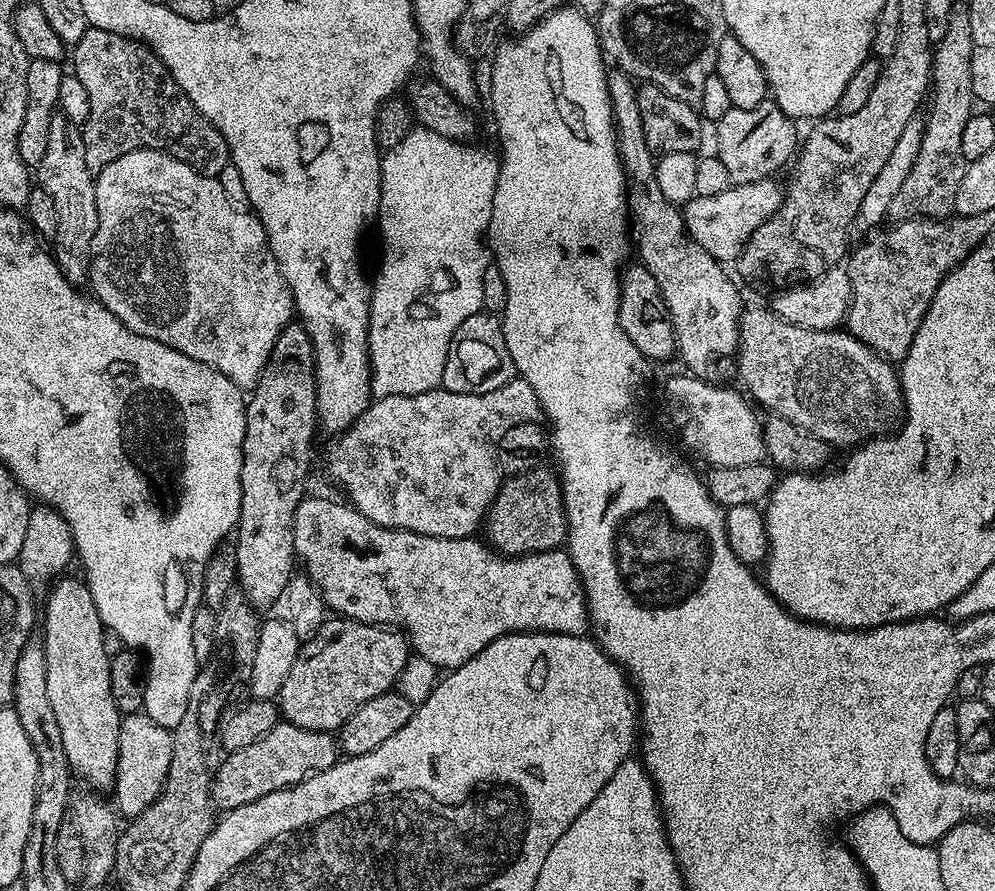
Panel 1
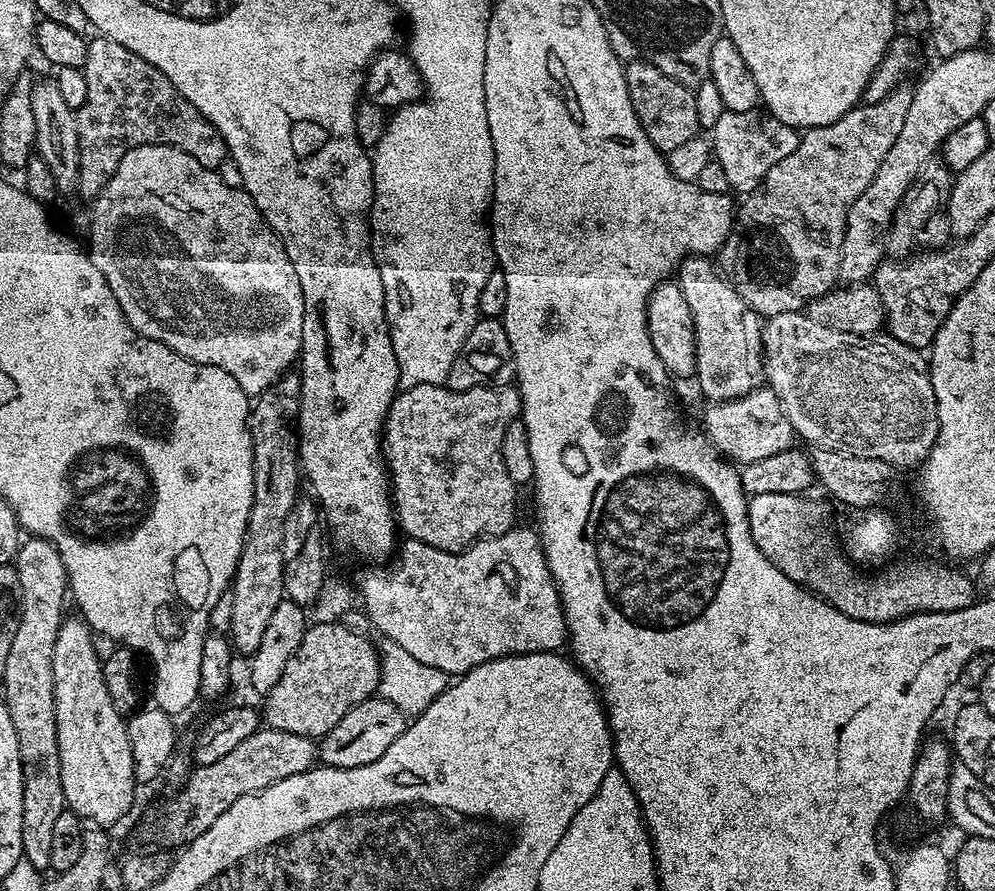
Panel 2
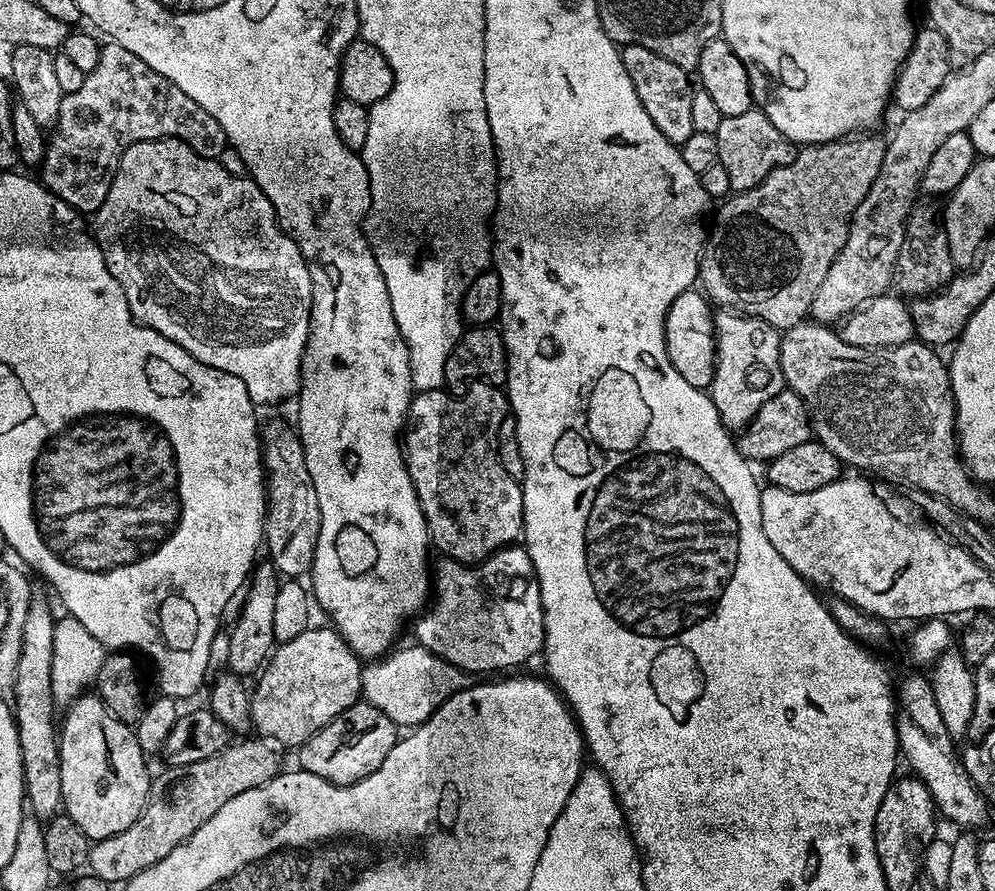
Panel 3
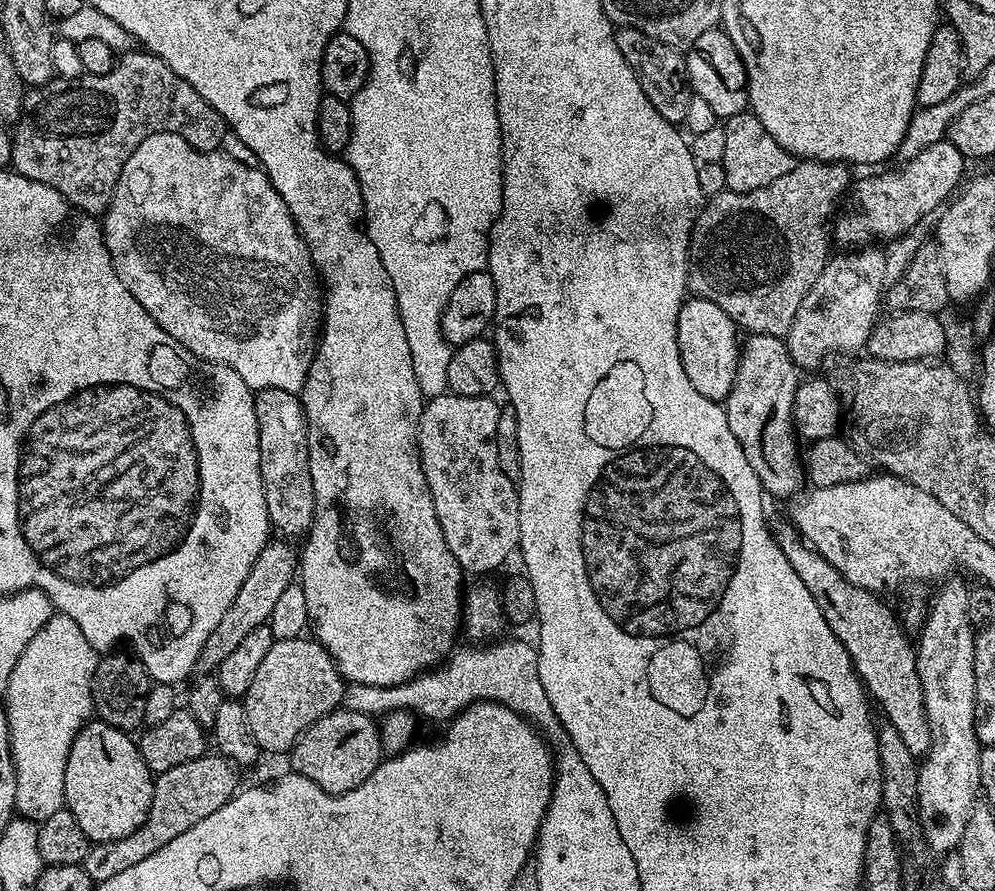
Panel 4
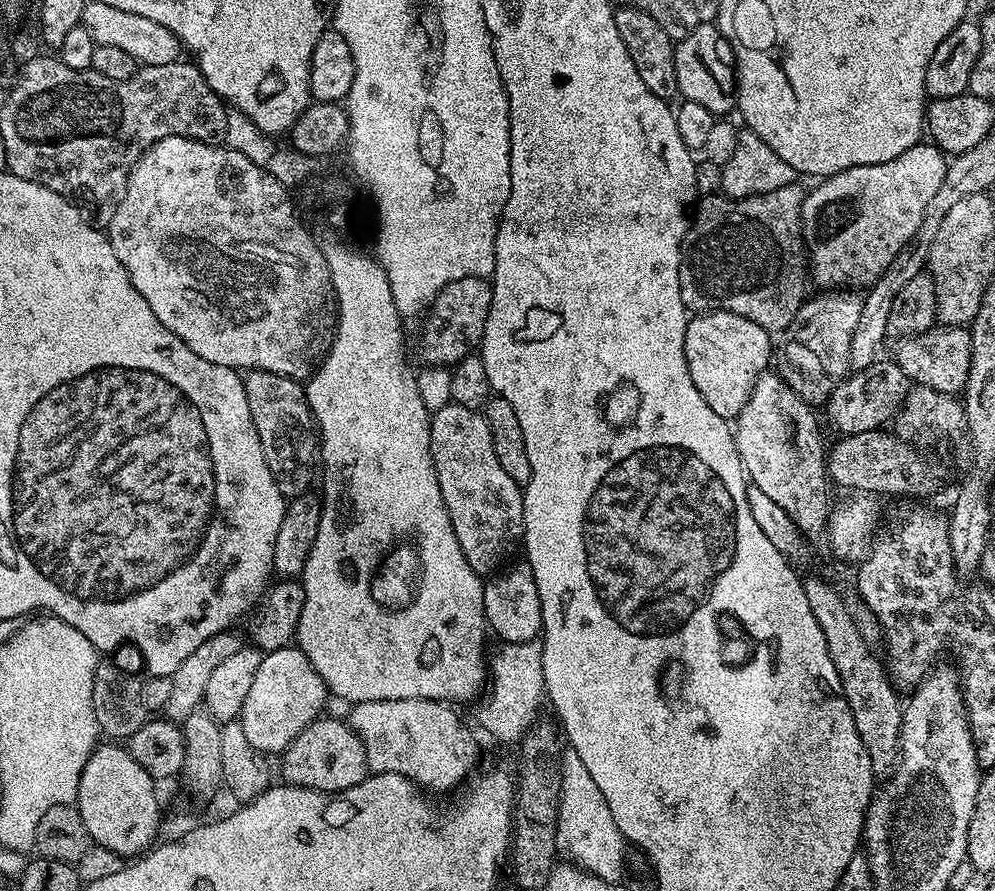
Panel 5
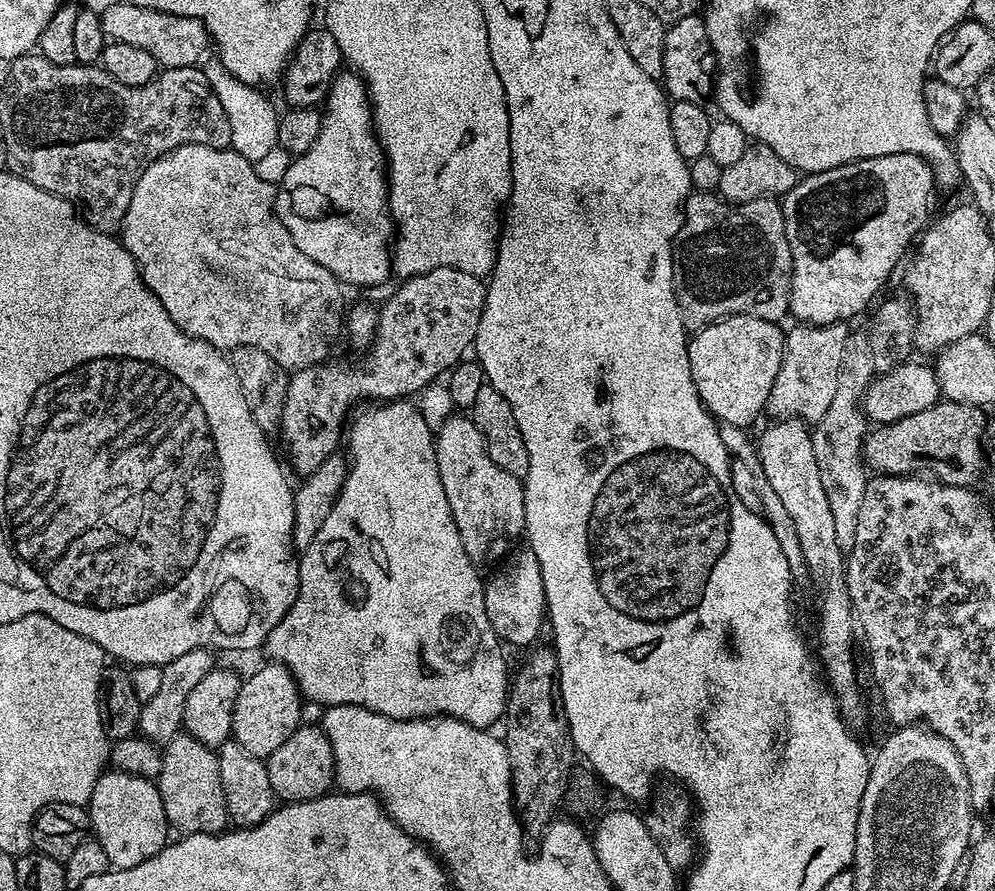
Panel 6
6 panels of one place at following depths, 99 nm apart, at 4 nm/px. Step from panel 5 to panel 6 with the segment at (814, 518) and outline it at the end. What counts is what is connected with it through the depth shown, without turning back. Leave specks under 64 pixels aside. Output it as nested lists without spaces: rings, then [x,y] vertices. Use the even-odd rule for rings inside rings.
[[[780,418],[775,421],[777,424],[772,424],[764,433],[761,434],[760,440],[758,436],[758,451],[760,454],[760,465],[764,471],[763,481],[774,490],[774,494],[778,494],[778,498],[782,501],[782,506],[786,506],[786,510],[790,513],[790,518],[794,518],[794,530],[798,530],[798,543],[802,545],[802,558],[806,558],[806,566],[808,567],[808,575],[811,583],[816,583],[816,592],[820,595],[820,660],[822,665],[822,672],[830,681],[830,687],[833,696],[836,698],[837,704],[840,706],[840,715],[849,725],[857,726],[864,720],[864,696],[860,693],[860,680],[856,677],[856,656],[852,653],[852,639],[857,639],[858,625],[856,617],[852,610],[852,603],[850,602],[850,594],[848,593],[848,582],[846,579],[846,554],[838,546],[838,534],[834,531],[834,513],[830,510],[830,501],[826,499],[826,486],[822,486],[822,474],[818,474],[818,461],[814,459],[814,442],[812,441],[812,434],[809,425],[804,421],[795,418]]]

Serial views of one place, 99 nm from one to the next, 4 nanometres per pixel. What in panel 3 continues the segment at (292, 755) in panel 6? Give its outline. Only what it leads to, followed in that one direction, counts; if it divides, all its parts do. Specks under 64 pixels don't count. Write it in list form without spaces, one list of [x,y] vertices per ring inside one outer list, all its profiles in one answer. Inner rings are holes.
[[[357,702],[350,710],[342,710],[334,722],[322,726],[306,742],[300,745],[299,767],[310,774],[318,774],[318,778],[326,778],[331,784],[353,784],[378,770],[382,762],[386,762],[386,754],[394,750],[398,739],[398,729],[378,706],[370,706]]]

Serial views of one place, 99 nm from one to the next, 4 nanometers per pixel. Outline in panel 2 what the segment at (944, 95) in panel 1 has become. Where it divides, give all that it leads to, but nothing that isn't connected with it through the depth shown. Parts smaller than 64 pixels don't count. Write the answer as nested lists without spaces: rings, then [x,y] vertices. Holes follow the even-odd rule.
[[[932,162],[918,174],[918,178],[906,190],[902,202],[896,207],[892,215],[892,223],[886,237],[886,244],[892,248],[897,257],[907,258],[913,255],[914,250],[931,250],[945,247],[949,243],[952,231],[948,221],[947,202],[952,192],[954,176],[943,163]],[[917,247],[917,248],[916,248]]]

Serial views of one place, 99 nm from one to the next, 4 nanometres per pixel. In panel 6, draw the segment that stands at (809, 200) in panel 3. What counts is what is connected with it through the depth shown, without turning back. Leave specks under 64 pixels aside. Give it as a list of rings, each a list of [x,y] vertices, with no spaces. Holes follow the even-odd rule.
[[[693,191],[684,204],[684,225],[678,230],[676,242],[672,246],[672,289],[678,298],[680,313],[684,319],[685,329],[699,330],[715,320],[725,320],[728,316],[753,316],[762,318],[766,322],[775,324],[783,321],[783,316],[789,315],[790,286],[792,285],[792,255],[790,254],[790,242],[786,242],[786,222],[784,210],[779,199],[758,198],[754,202],[745,204],[730,204],[719,195],[711,192]]]

